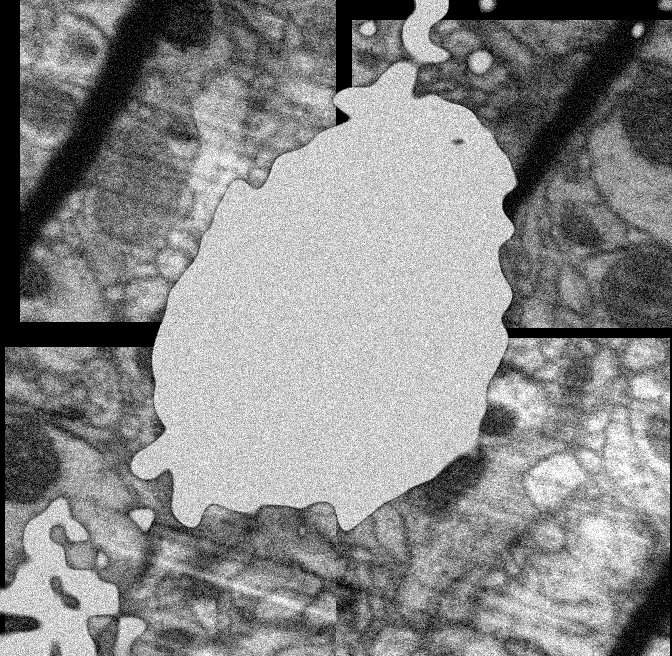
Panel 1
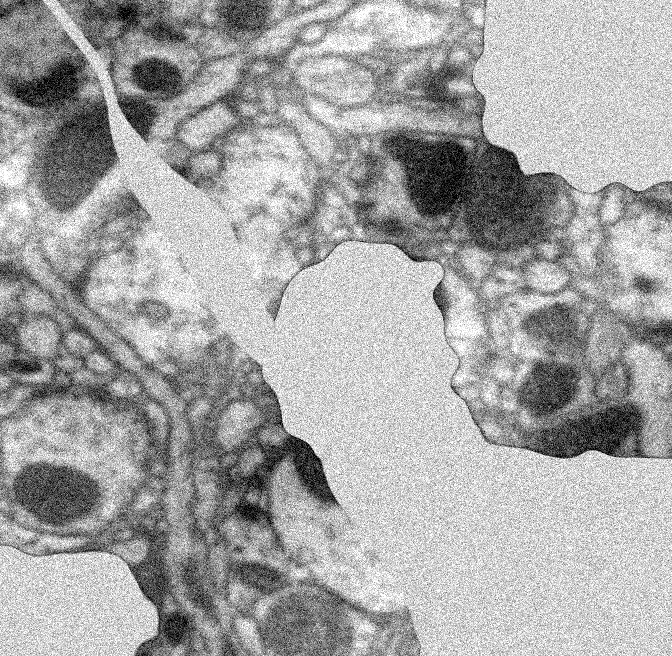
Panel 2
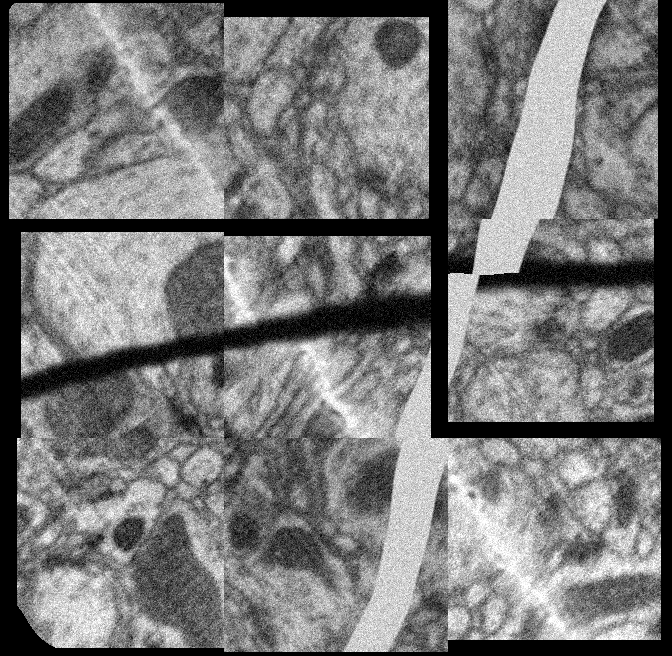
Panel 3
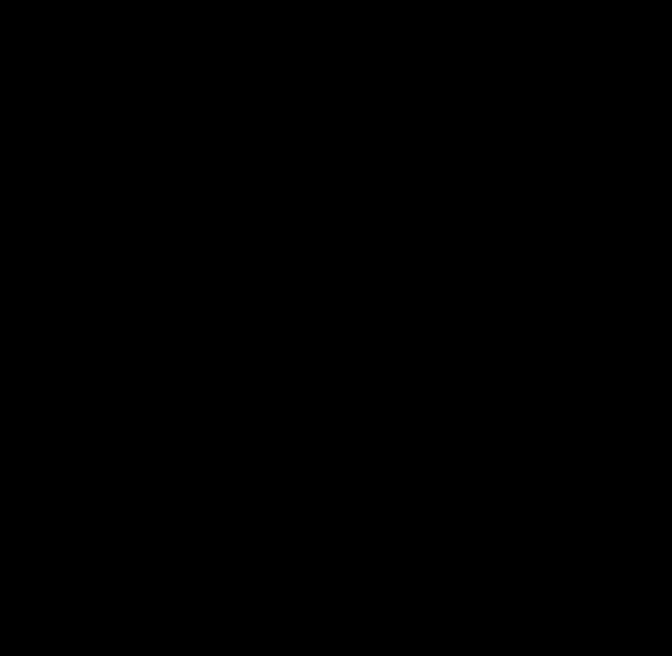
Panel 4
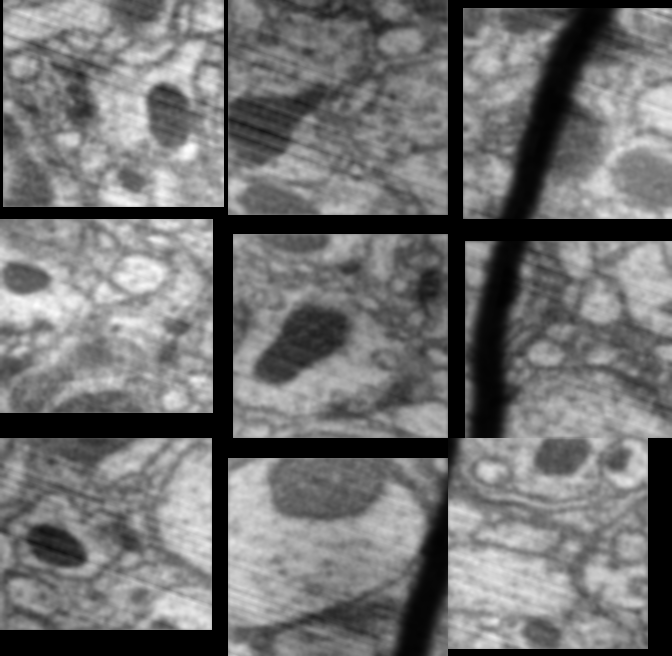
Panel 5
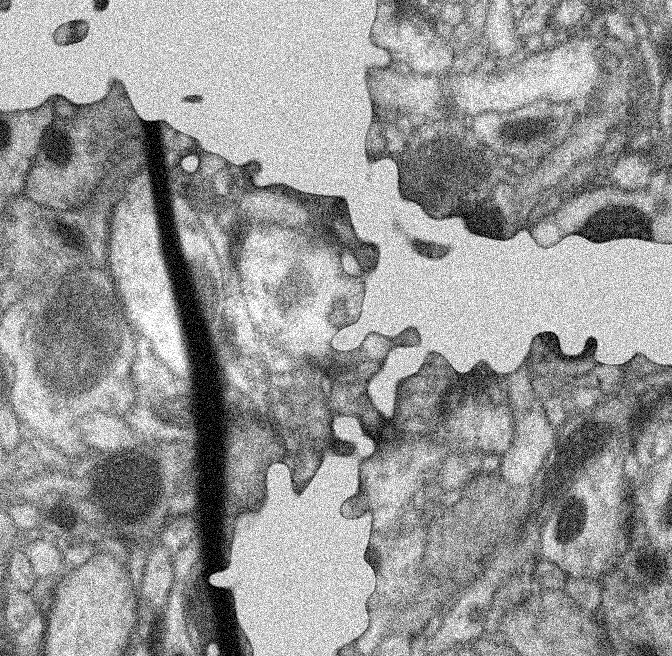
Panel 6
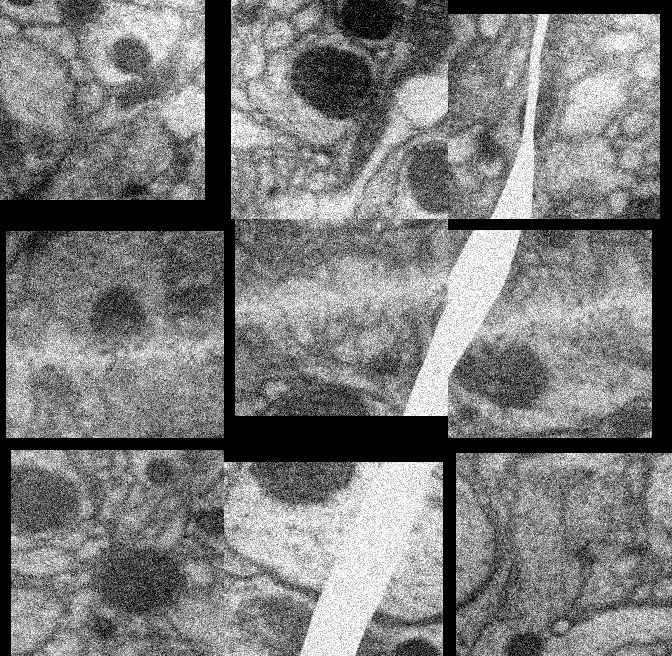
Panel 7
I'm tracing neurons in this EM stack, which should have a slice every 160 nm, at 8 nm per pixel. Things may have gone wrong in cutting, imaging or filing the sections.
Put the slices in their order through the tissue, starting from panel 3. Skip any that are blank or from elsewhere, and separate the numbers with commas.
3, 5, 2, 1, 6, 7

